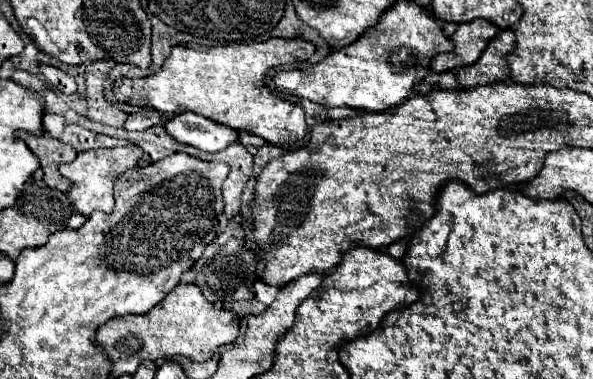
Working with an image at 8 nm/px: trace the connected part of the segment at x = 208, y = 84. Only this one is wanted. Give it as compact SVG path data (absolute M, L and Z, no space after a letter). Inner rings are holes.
M270 38L266 42L235 42L216 48L206 48L206 46L184 46L178 44L172 48L170 56L164 60L162 68L146 78L118 78L114 80L112 92L114 98L122 104L130 106L140 106L140 108L152 108L164 114L180 114L180 112L196 112L206 116L208 120L216 120L218 124L230 126L236 132L246 130L250 134L256 134L270 142L272 146L278 148L288 148L290 144L302 140L306 136L306 120L304 120L304 110L298 104L292 104L280 96L274 96L270 88L266 86L264 78L268 68L278 66L278 64L292 64L296 60L308 60L314 54L314 44L300 40L300 38Z

